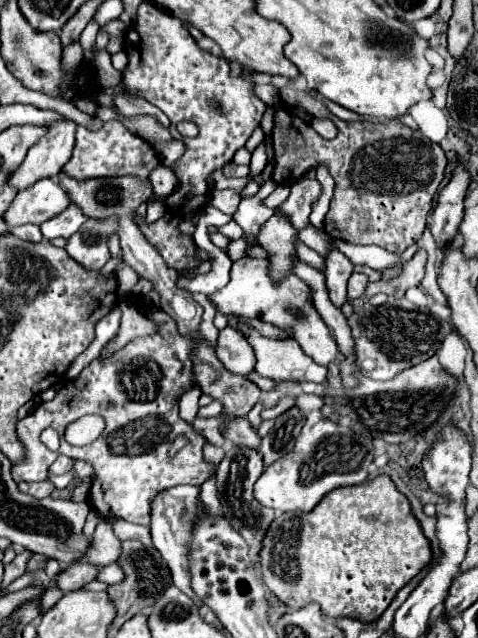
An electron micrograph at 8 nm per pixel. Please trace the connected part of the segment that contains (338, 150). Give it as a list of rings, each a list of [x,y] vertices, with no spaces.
[[[290,79],[280,89],[280,99],[286,105],[296,105],[308,115],[330,119],[338,127],[334,139],[322,139],[308,123],[290,111],[276,107],[274,111],[274,181],[292,185],[308,169],[326,163],[336,181],[330,211],[326,213],[323,230],[332,239],[342,239],[356,245],[378,245],[390,253],[404,253],[416,243],[426,229],[426,217],[432,209],[434,193],[444,179],[446,155],[438,143],[426,139],[420,131],[404,127],[400,121],[386,123],[348,123],[330,113],[330,109],[314,93],[300,89],[296,79]]]

